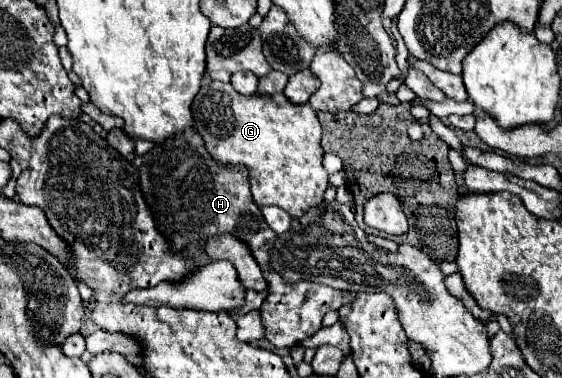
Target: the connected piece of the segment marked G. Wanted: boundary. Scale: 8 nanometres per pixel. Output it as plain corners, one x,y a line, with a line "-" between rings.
205,82
201,92
193,100
195,130
205,140
209,154
221,164
243,164
249,168
249,182
253,200
259,206
279,206
293,218
301,218
307,210
323,202
323,194
329,186
327,172
323,168
321,148
321,124
309,104
293,104
285,94
239,94
229,82

